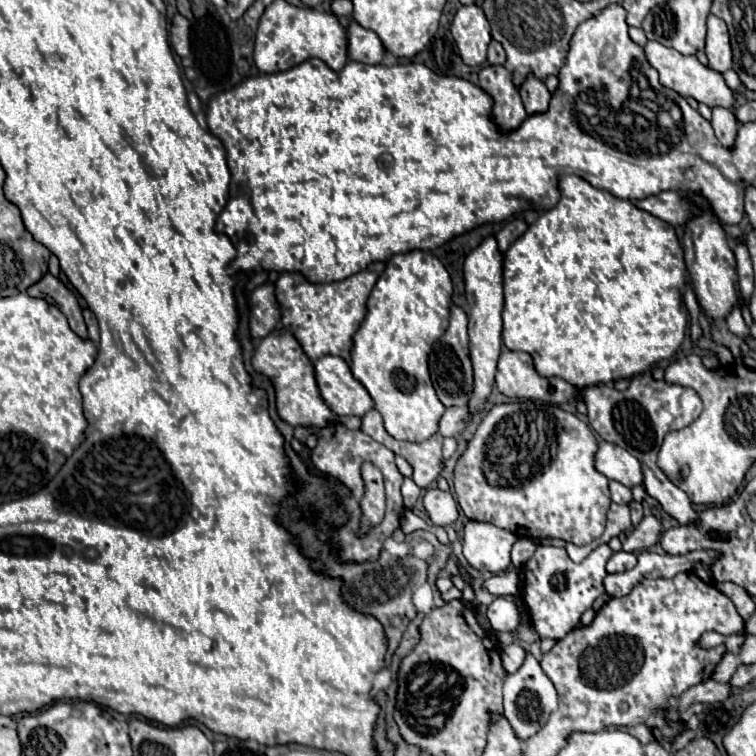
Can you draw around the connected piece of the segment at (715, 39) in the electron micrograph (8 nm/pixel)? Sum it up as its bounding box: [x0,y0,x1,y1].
[706,14,732,72]

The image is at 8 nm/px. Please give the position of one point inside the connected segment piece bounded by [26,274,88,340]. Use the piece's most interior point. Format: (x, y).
(51, 289)

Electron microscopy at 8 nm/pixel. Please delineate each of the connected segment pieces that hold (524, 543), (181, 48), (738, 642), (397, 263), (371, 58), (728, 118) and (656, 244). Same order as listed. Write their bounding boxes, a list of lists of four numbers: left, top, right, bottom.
[[511,537,536,568],[170,14,190,58],[724,632,746,654],[352,250,452,442],[346,20,384,64],[712,108,738,148],[502,174,686,388]]

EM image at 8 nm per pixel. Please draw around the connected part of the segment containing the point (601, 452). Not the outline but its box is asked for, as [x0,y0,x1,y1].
[594,440,642,488]

